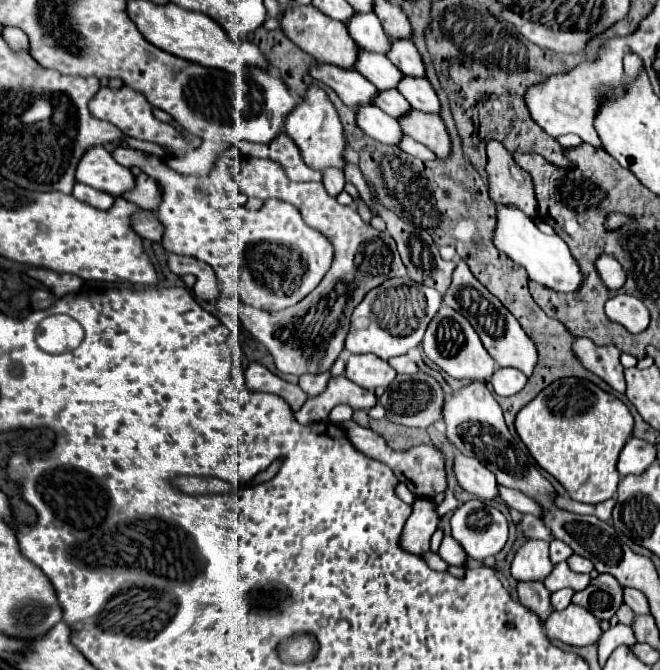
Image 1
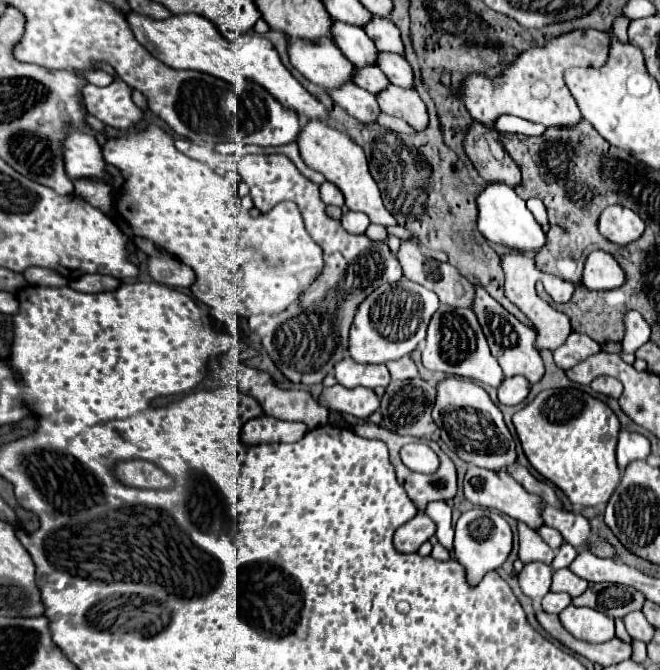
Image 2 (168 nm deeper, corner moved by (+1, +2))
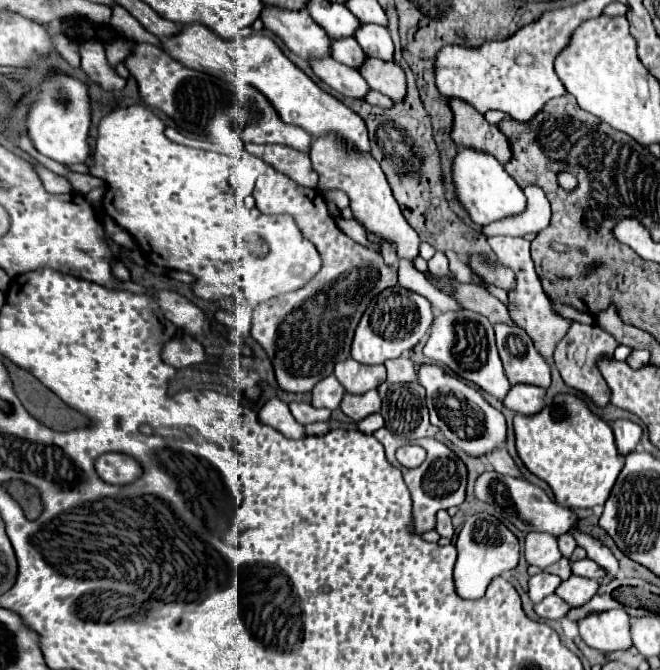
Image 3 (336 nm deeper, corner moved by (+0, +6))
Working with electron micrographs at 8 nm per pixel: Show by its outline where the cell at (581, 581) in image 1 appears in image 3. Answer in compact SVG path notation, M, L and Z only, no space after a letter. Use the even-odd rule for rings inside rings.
M571 574L567 580L561 582L561 586L555 590L563 600L567 600L573 608L585 604L599 588L599 582L593 582L589 578L581 578Z

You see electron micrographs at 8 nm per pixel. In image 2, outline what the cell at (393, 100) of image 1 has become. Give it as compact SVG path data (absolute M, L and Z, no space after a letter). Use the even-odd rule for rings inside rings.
M364 66L364 68L356 68L354 82L372 94L378 94L388 84L388 78L384 78L378 66Z

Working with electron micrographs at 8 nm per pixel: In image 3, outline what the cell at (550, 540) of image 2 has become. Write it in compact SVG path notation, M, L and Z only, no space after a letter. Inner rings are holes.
M561 534L561 538L557 538L557 542L559 542L559 550L561 550L561 554L565 556L565 558L569 558L571 556L571 552L575 550L575 538L571 536L571 534Z

